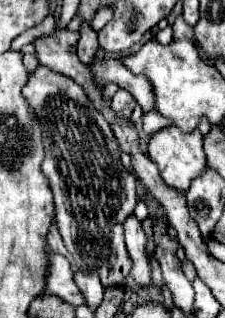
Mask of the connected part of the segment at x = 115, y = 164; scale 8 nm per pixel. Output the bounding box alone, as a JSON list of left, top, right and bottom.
[22,65,138,289]

